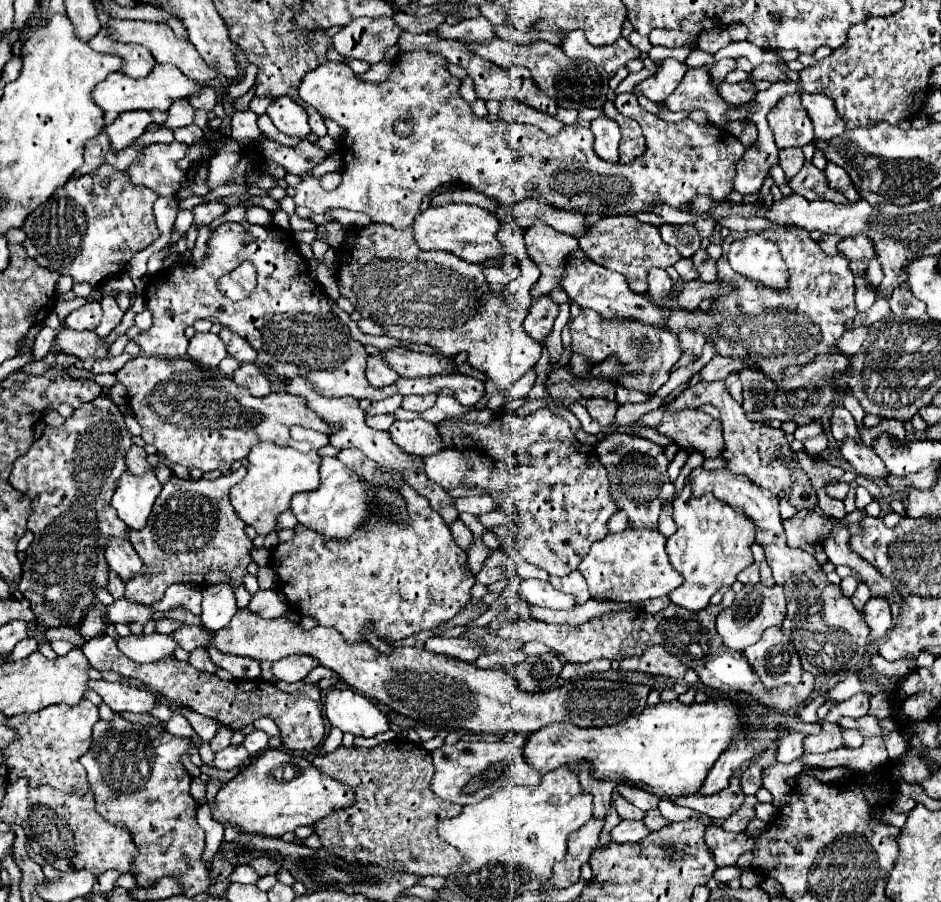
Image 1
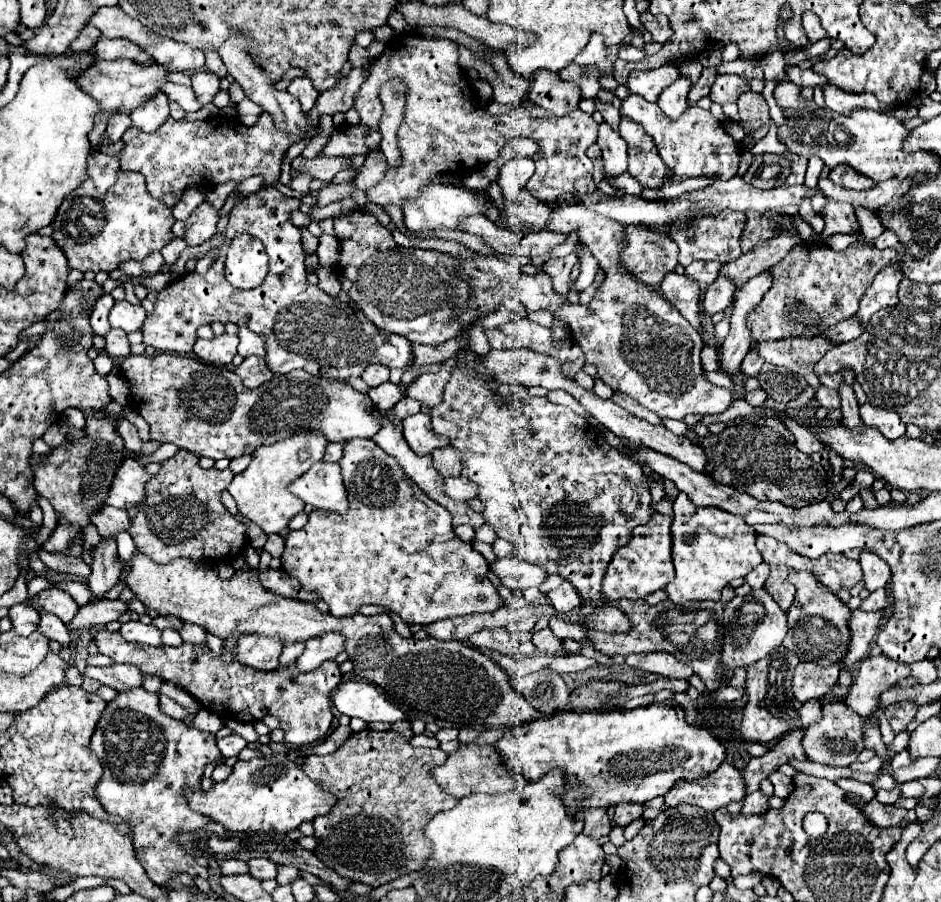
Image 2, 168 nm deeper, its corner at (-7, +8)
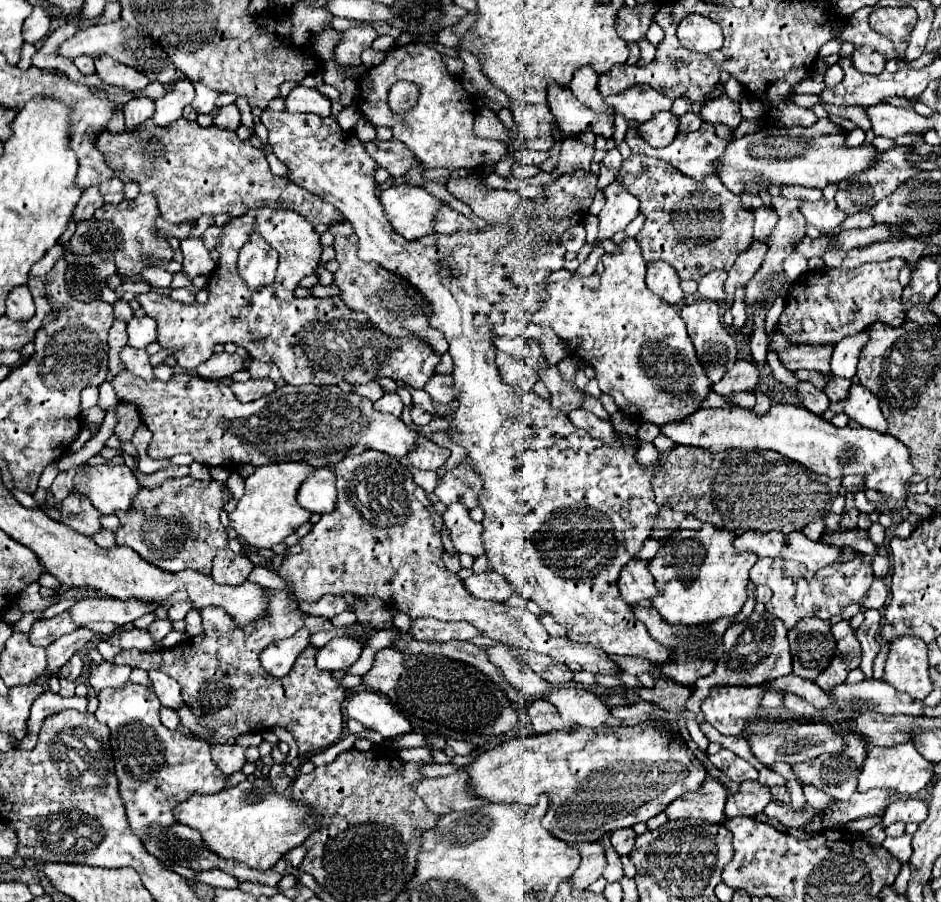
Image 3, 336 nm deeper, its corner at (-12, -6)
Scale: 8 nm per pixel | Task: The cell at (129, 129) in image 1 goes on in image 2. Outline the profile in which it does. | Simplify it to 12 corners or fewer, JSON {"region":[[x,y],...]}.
{"region":[[159,96],[133,110],[133,128],[155,132],[169,118],[169,98]]}

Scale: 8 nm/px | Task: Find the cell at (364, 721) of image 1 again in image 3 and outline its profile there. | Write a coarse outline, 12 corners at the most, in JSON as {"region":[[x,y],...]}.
{"region":[[358,692],[348,716],[386,740],[412,730],[378,692]]}

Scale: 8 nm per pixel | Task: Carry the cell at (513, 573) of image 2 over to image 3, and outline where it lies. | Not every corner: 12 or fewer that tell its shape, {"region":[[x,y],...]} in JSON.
{"region":[[496,572],[472,574],[464,588],[482,600],[506,602],[512,586]]}

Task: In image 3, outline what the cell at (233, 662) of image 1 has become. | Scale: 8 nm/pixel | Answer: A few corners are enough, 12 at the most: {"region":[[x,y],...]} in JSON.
{"region":[[310,632],[272,642],[260,662],[272,676],[282,678],[308,646]]}

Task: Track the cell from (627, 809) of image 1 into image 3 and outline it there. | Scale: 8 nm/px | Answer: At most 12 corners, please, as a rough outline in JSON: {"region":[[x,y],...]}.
{"region":[[616,830],[610,844],[618,856],[630,854],[636,834],[630,830]]}

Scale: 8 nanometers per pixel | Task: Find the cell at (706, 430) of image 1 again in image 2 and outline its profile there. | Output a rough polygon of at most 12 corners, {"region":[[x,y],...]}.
{"region":[[551,214],[607,272],[585,306],[545,272],[517,300],[569,324],[585,362],[659,418],[725,412],[701,334],[619,264],[619,222]]}

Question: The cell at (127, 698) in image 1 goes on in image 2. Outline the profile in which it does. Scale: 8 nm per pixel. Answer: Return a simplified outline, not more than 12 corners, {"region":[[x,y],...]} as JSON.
{"region":[[133,664],[87,666],[83,674],[117,692],[143,686]]}

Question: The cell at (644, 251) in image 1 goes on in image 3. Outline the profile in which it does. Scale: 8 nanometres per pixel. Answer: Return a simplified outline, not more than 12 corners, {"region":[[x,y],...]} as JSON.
{"region":[[668,262],[648,266],[646,284],[668,304],[680,304],[680,278]]}

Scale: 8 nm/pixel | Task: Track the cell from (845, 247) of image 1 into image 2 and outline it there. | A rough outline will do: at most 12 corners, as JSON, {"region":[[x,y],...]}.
{"region":[[829,200],[821,210],[827,242],[831,234],[861,234],[851,204]]}

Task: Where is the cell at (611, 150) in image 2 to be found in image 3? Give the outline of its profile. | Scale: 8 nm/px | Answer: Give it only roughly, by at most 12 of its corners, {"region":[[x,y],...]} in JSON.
{"region":[[604,188],[598,242],[612,240],[638,216],[638,202],[620,190]]}

